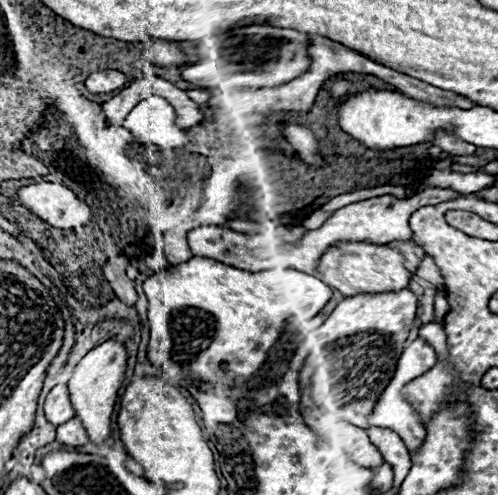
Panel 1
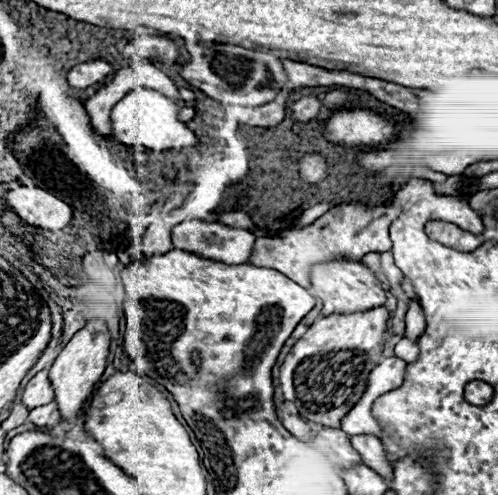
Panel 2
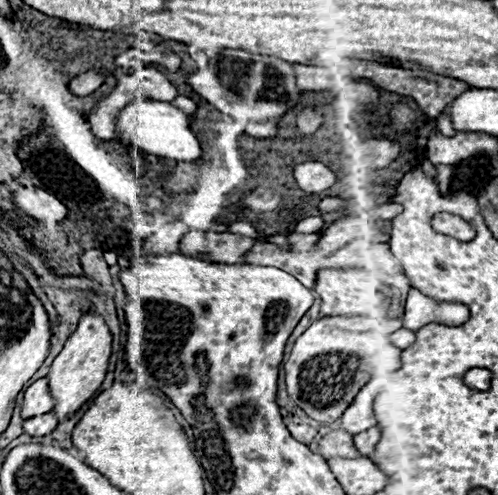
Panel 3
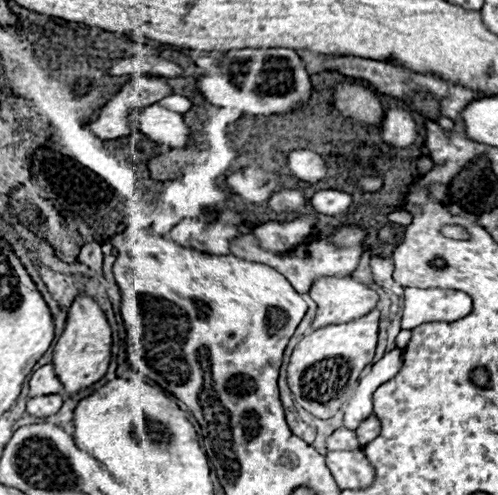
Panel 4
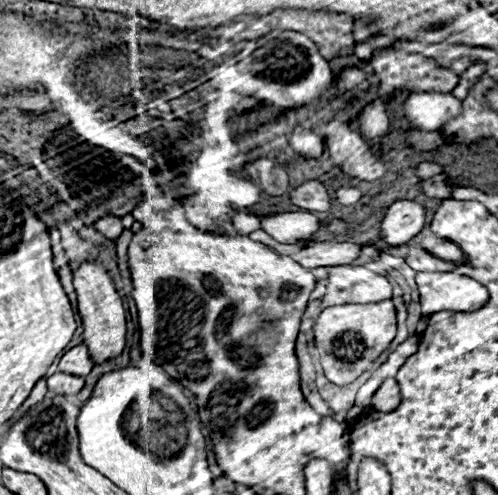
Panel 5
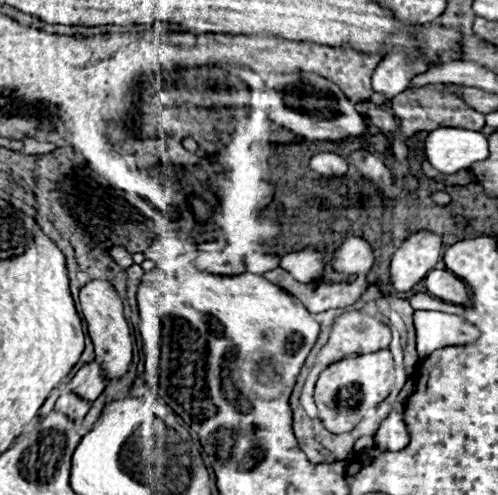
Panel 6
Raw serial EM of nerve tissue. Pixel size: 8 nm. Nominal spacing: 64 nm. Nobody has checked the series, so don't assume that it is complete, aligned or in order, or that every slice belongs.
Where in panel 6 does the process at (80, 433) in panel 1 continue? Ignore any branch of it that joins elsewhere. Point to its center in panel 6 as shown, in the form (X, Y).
(75, 408)

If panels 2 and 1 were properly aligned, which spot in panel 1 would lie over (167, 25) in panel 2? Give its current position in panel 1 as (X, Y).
(178, 34)

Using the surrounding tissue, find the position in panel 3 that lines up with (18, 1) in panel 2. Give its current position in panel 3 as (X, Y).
(20, 8)

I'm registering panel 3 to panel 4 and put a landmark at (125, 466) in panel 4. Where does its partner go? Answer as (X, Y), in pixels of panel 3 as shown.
(116, 476)

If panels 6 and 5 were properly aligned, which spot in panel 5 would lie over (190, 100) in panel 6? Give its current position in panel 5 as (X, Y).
(165, 79)

